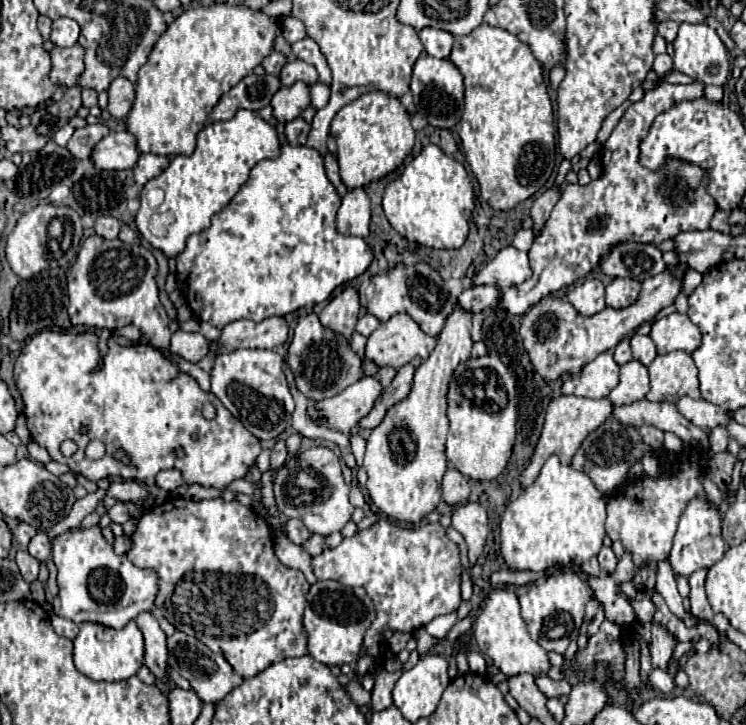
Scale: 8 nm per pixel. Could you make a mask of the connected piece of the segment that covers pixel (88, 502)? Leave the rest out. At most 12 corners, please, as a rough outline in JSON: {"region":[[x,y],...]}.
{"region":[[98,488],[92,494],[76,500],[70,514],[60,520],[48,536],[54,538],[78,526],[98,502],[106,490]]}

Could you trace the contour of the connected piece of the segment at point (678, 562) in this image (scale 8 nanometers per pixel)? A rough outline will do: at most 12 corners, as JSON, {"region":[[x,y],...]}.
{"region":[[692,500],[668,562],[676,576],[724,556],[718,510]]}

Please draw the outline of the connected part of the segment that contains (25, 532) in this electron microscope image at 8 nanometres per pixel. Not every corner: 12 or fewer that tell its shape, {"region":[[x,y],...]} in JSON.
{"region":[[26,522],[12,530],[14,540],[20,548],[28,546],[34,530]]}

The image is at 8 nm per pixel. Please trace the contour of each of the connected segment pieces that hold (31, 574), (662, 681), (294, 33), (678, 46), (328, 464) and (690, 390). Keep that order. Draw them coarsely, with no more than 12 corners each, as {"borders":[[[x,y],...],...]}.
{"borders":[[[18,550],[16,564],[26,582],[38,578],[40,562]],[[654,668],[650,684],[662,694],[674,690],[674,678],[668,672]],[[298,18],[282,22],[282,36],[294,44],[306,36],[306,28]],[[682,22],[674,70],[724,86],[730,58],[708,24]],[[324,446],[274,476],[278,510],[322,536],[354,512],[340,458]],[[686,352],[648,366],[652,402],[700,398],[698,368]]]}

